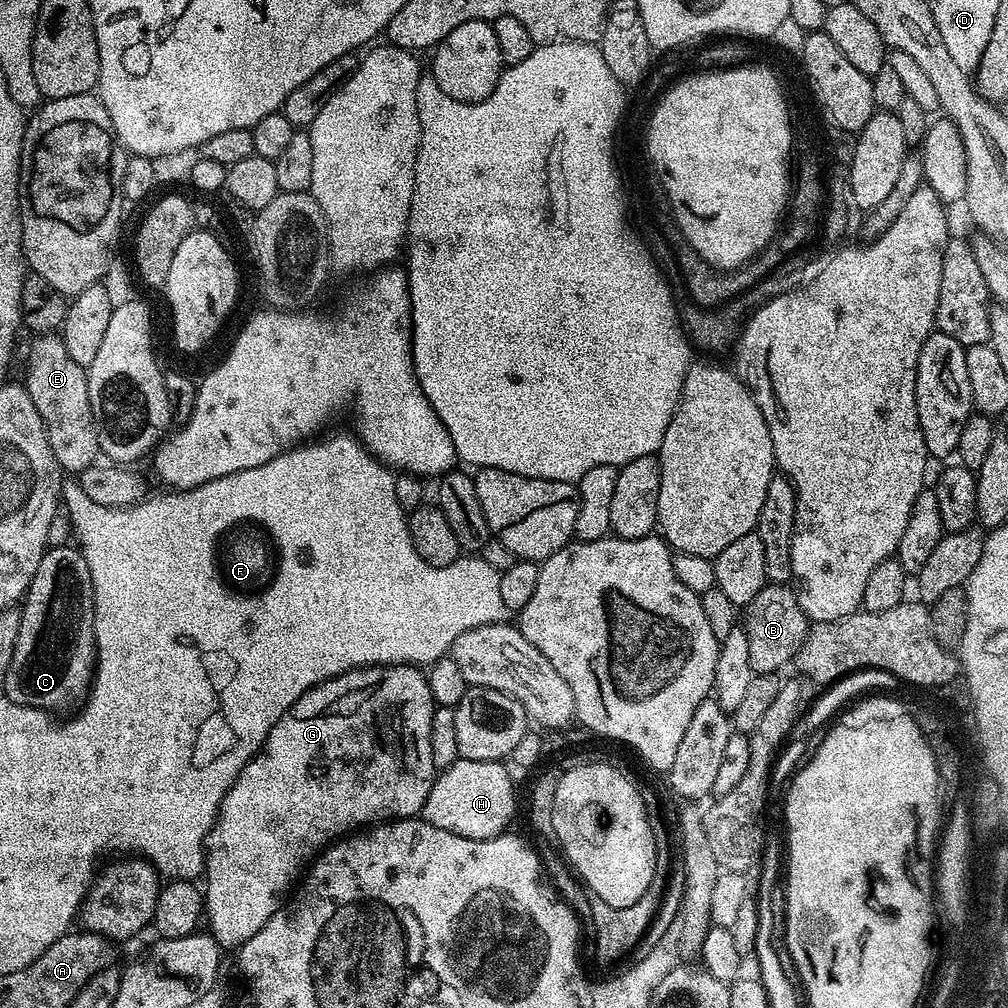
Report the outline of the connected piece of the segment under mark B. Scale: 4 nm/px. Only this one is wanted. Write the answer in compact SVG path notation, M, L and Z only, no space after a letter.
M769 583L743 609L742 626L746 630L746 642L750 642L750 666L755 675L761 676L779 673L779 668L784 668L787 664L789 667L795 661L796 651L800 649L802 642L808 636L810 621L791 587Z

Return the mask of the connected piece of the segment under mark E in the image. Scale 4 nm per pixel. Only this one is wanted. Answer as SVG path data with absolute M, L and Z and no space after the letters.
M40 334L28 348L28 369L24 372L22 383L28 389L30 402L34 402L34 410L38 410L38 418L42 418L42 426L46 430L46 438L50 442L50 450L54 450L54 458L61 469L68 474L78 474L86 470L86 466L97 463L101 455L100 434L88 393L88 374L85 368L78 366L70 354L66 354L63 339L56 334Z

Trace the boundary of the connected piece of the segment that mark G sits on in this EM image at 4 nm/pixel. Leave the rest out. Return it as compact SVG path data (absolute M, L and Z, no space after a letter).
M373 664L362 668L351 668L349 672L343 672L340 676L316 684L310 691L304 692L302 698L294 702L294 706L284 711L280 721L270 730L264 747L252 757L252 761L240 771L238 778L228 787L224 801L220 803L216 823L213 824L212 831L208 833L206 841L208 885L203 885L202 891L206 909L206 924L212 927L209 928L210 934L221 949L236 950L247 940L254 938L254 934L258 934L258 930L262 930L262 926L266 926L268 919L279 910L281 904L285 903L286 897L293 891L298 877L305 871L309 861L325 846L365 826L375 826L381 822L394 820L407 820L423 813L424 803L432 789L432 782L438 775L438 770L434 766L434 758L430 758L430 722L433 711L434 705L428 677L415 664Z

